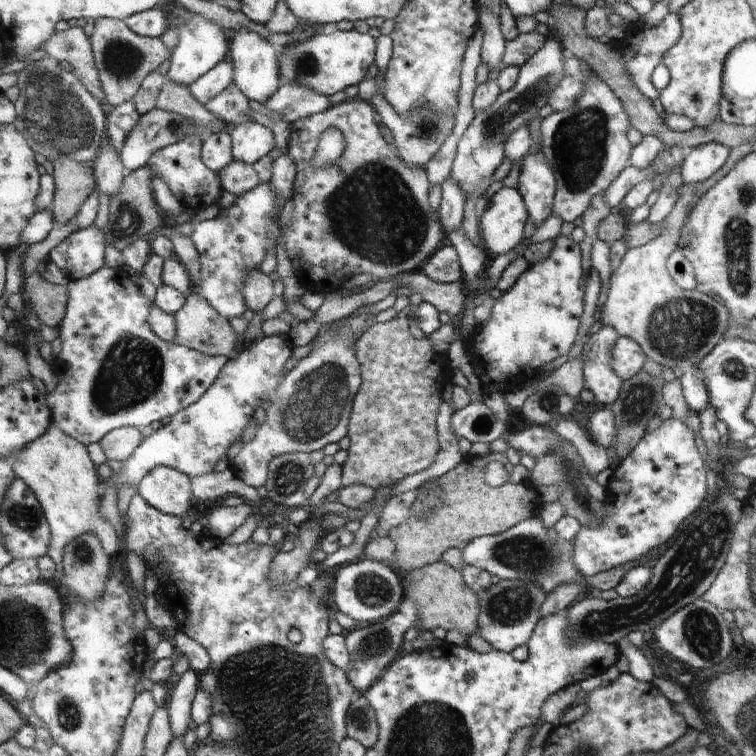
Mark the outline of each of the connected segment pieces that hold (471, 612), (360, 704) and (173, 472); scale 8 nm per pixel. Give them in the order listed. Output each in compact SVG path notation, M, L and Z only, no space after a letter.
M443 561L426 564L412 575L406 575L405 596L415 601L418 606L420 631L431 631L442 628L444 631L458 630L460 634L470 637L480 627L481 600L468 585L465 584L464 574Z
M363 694L349 707L348 736L365 745L366 749L375 747L380 739L380 724L377 721L376 710Z
M161 466L142 480L139 492L158 510L184 518L190 510L190 479L178 469Z

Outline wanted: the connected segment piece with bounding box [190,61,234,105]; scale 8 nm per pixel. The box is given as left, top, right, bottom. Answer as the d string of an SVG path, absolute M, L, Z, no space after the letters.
M222 61L196 83L190 85L190 92L198 104L206 104L208 100L216 98L224 92L234 80L234 67L232 62Z

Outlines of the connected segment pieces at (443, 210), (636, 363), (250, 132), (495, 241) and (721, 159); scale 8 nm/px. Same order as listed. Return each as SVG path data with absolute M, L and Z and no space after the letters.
M446 178L441 187L442 201L437 214L442 228L446 228L447 233L454 232L465 218L466 194L450 178Z
M619 336L613 352L613 368L624 382L642 371L646 360L641 346L631 338Z
M244 120L229 130L233 160L254 164L266 156L274 146L273 132L264 125L252 120Z
M503 187L490 198L479 218L480 238L486 252L493 257L514 250L524 234L526 208L517 189Z
M706 143L686 151L682 162L682 180L684 183L704 182L720 170L728 159L729 148L720 143Z

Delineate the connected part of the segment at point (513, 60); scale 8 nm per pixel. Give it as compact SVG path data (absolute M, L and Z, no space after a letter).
M534 30L528 34L519 33L513 40L505 41L502 67L516 66L516 68L520 68L545 46L546 38L538 30Z

